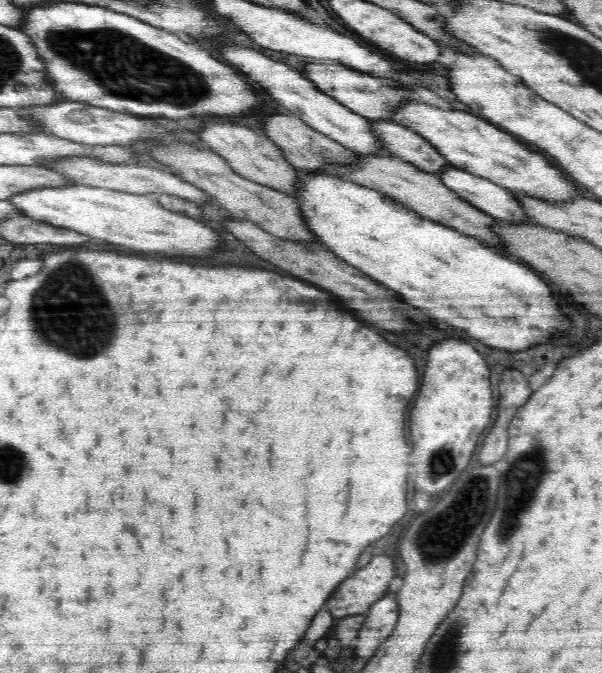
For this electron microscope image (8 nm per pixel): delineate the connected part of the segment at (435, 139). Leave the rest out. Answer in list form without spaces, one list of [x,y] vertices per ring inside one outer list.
[[[415,100],[404,102],[396,108],[392,120],[420,134],[444,155],[448,164],[475,176],[487,179],[494,184],[509,189],[513,194],[526,194],[532,198],[543,198],[546,202],[560,204],[581,196],[583,190],[578,184],[566,180],[564,171],[554,167],[548,160],[536,152],[530,151],[520,144],[510,133],[496,130],[495,125],[484,122],[484,118],[476,117],[460,110],[442,110],[429,104],[418,104]]]

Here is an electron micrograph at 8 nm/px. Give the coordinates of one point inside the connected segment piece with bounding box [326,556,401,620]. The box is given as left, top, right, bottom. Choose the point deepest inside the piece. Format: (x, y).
(354, 596)

